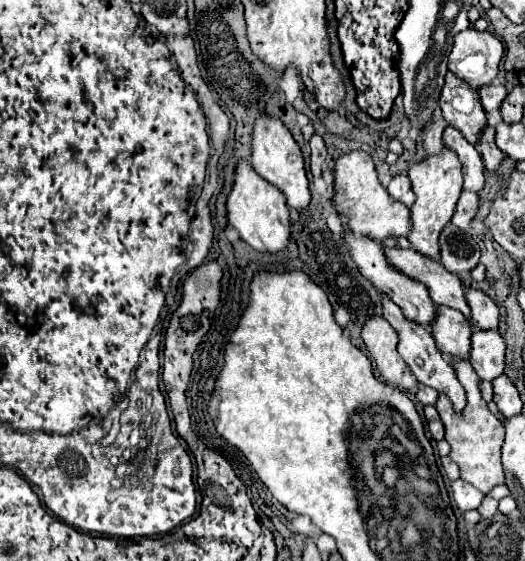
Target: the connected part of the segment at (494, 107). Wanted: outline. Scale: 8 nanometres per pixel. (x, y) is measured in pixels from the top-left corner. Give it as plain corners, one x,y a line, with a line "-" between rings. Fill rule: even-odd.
488,84
488,86
482,86
478,90
478,96
480,96
480,102
484,106
484,112
486,112
486,118
490,124
498,124
500,122
500,104
502,100
506,98
506,88
502,84

